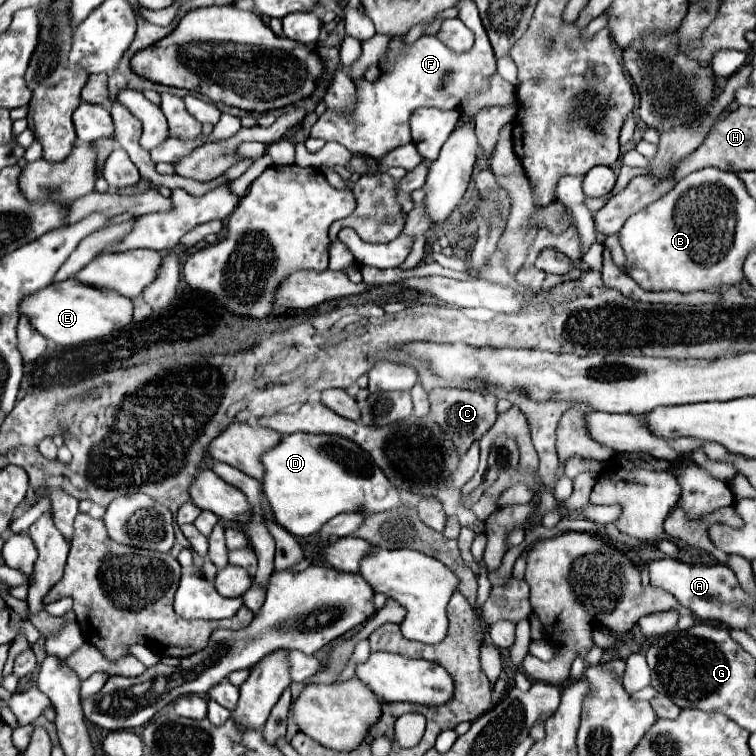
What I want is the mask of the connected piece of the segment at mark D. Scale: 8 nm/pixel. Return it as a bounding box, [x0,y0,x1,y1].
[264,433,400,535]

